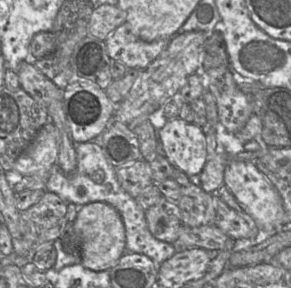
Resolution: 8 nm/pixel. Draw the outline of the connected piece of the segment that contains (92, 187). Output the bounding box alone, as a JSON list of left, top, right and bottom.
[46,141,176,269]

